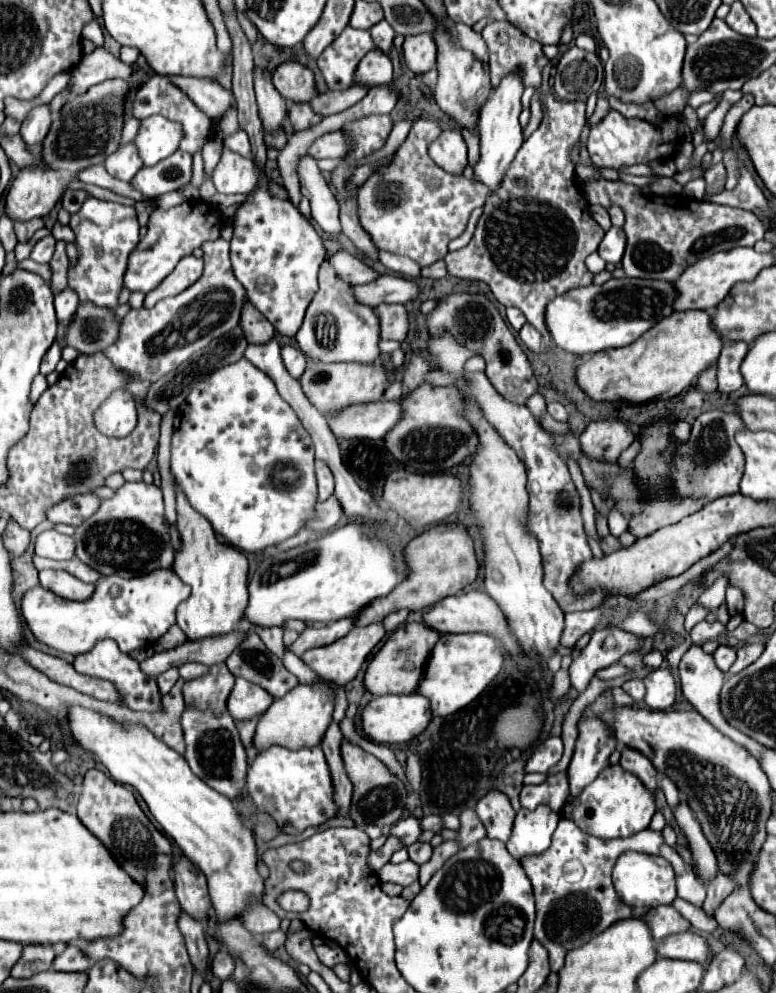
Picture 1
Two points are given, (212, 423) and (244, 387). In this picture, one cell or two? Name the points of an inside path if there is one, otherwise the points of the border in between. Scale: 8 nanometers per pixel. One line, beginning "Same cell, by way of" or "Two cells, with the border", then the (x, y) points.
Same cell, by way of (225, 405)

